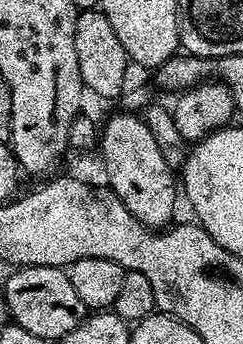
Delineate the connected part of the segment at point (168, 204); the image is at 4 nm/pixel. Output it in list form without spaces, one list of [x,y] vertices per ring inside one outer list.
[[[118,113],[106,121],[99,131],[99,152],[105,158],[105,175],[109,190],[116,193],[127,209],[144,227],[161,229],[170,222],[179,199],[179,183],[175,171],[159,153],[157,142],[137,113]]]

